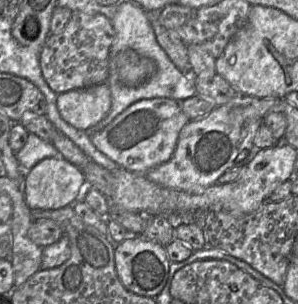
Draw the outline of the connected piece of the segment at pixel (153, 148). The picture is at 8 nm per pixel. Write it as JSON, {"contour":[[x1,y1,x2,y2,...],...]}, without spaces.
{"contour":[[170,98,142,99,124,110,103,130,91,136,95,147,132,173,146,174,169,161,175,151,179,133,189,122,180,102]]}

